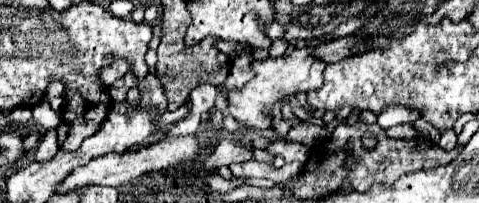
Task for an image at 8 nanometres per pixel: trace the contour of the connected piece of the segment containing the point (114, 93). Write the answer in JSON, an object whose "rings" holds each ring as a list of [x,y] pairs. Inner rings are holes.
{"rings":[[[136,82],[130,85],[121,85],[115,87],[112,84],[112,86],[108,87],[111,100],[115,103],[124,101],[126,99],[128,90],[130,90],[130,88],[133,88],[134,86],[136,86]]]}

